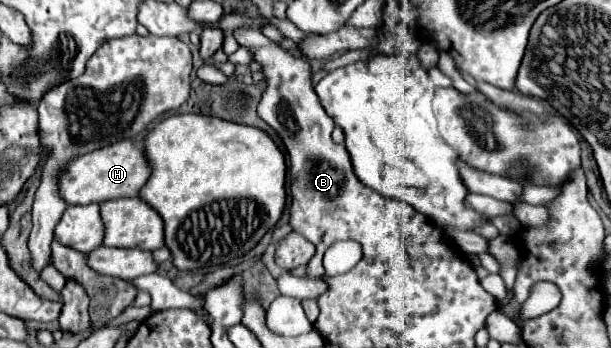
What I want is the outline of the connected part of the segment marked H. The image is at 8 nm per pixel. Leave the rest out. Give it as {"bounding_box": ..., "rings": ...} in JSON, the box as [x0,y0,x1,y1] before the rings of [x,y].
{"bounding_box":[57,141,151,205],"rings":[[[117,141],[113,145],[95,149],[87,155],[79,155],[75,161],[69,161],[57,177],[59,197],[67,205],[89,205],[105,203],[111,199],[135,197],[143,183],[149,179],[151,169],[147,167],[143,149],[137,149],[131,141]]]}

